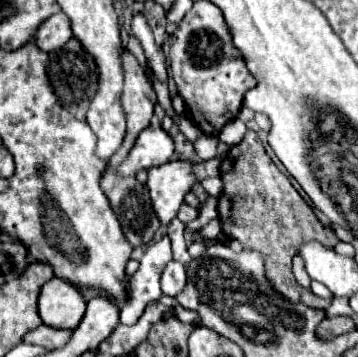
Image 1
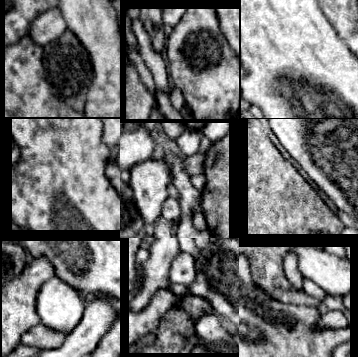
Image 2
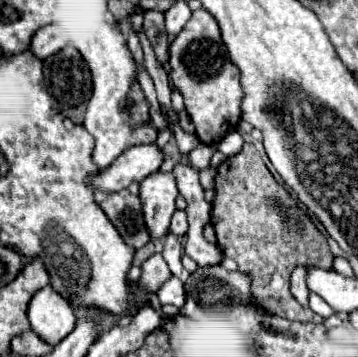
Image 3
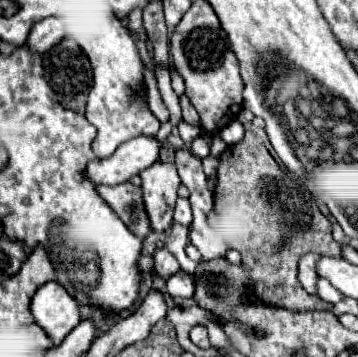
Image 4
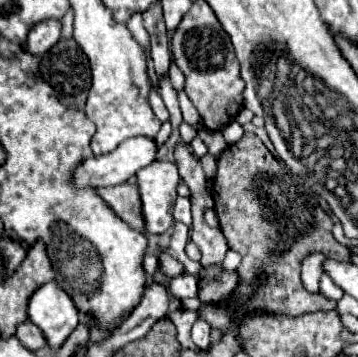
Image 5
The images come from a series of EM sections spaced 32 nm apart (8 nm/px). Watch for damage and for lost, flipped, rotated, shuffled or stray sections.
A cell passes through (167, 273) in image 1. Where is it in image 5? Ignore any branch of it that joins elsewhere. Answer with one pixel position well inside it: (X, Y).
(187, 286)

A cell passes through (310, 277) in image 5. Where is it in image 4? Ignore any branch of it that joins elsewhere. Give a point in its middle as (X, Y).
(308, 276)

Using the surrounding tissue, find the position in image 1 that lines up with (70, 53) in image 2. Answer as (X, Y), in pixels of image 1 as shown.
(73, 60)

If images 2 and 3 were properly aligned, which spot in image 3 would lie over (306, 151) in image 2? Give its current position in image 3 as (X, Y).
(299, 178)

